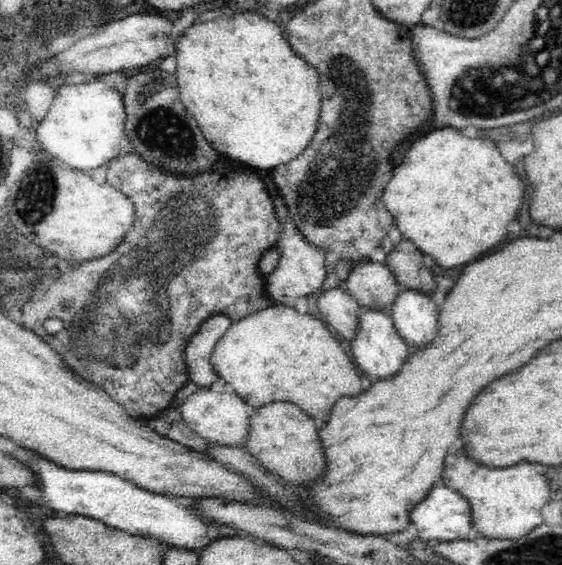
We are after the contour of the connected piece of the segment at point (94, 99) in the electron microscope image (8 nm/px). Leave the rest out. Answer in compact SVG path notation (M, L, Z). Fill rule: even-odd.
M95 80L63 81L45 118L38 123L37 141L53 157L75 169L102 169L115 155L124 135L126 108L123 95Z

